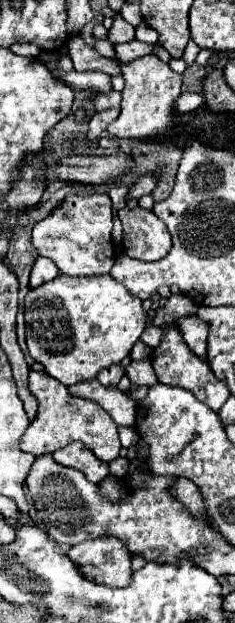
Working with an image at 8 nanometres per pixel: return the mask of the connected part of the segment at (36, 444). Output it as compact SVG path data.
M30 372L30 392L38 400L38 412L36 418L30 422L28 430L20 438L22 452L30 452L32 456L46 456L54 454L58 448L64 448L66 444L78 440L84 442L88 450L92 450L100 460L112 462L118 458L120 452L120 440L116 432L116 422L112 416L98 404L89 399L75 397L70 394L68 387L56 378L48 376L46 372Z

